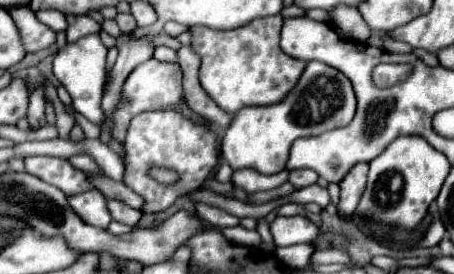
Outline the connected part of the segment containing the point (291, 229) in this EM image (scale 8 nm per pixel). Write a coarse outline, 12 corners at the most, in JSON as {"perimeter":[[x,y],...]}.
{"perimeter":[[304,215],[277,216],[270,231],[278,247],[318,237]]}

